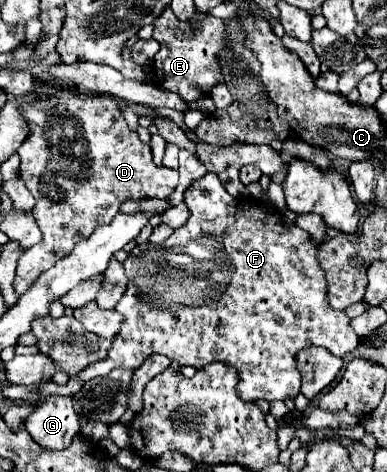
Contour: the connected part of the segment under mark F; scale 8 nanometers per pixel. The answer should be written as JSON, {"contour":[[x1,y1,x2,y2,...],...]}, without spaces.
{"contour":[[207,173,185,193,185,205,191,213,185,227,175,229,165,243,137,245,129,253,123,263,129,285,115,307,125,315,121,333,105,361,91,363,77,377,89,381,111,369,137,369,147,357,159,353,195,369,213,361,231,363,241,375,237,391,243,401,285,401,295,399,301,387,295,367,295,355,301,349,321,345,333,355,345,357,359,345,349,317,343,311,333,311,327,303,327,281,317,263,317,243,305,229,287,225,283,215,261,199,231,197,215,173]]}

